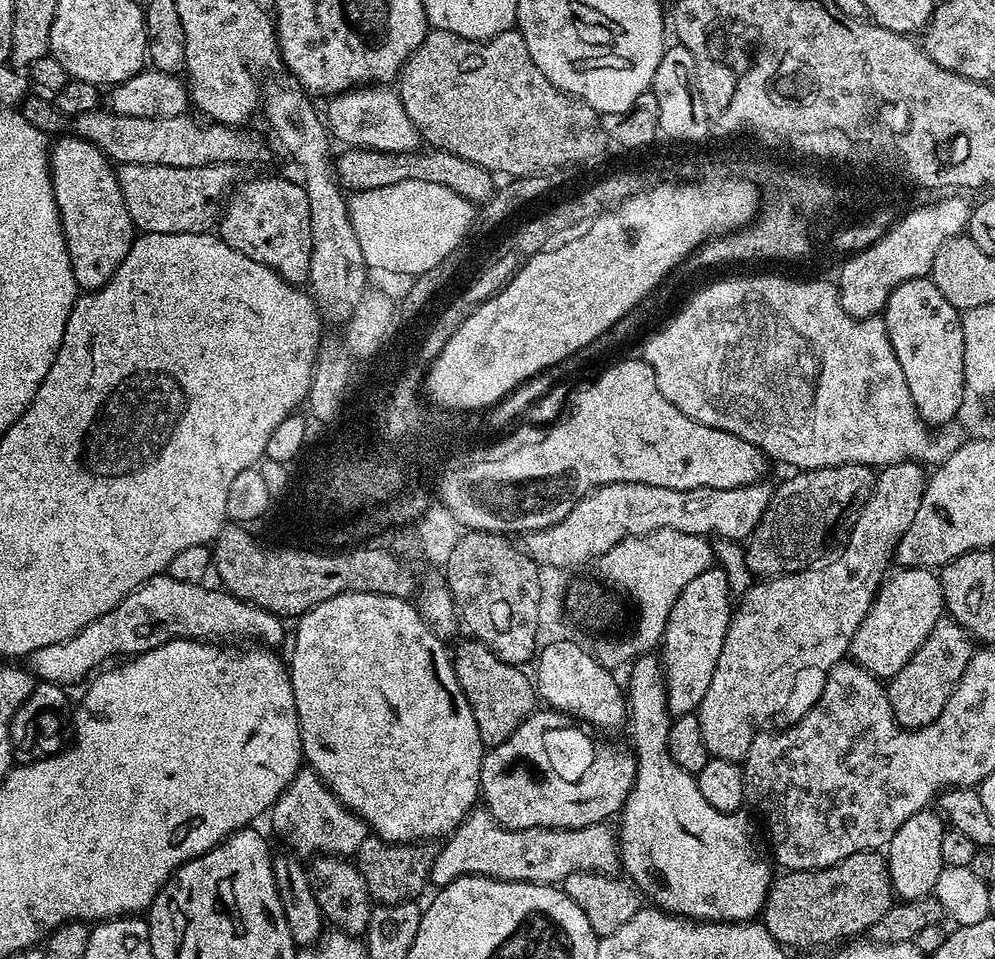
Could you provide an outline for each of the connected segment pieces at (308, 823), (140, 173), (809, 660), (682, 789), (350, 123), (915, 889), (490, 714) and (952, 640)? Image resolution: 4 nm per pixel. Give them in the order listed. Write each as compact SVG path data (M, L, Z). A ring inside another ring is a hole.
M307 766L301 767L292 784L277 798L270 809L271 816L273 830L301 858L343 853L344 844L361 844L370 834L368 825L356 813L348 811L343 802L326 787L317 772Z
M121 164L116 168L116 177L124 195L126 210L141 233L178 234L212 232L217 227L222 215L222 201L237 183L236 172L238 168L234 164L207 164L204 168Z
M914 463L890 465L877 475L872 497L855 513L851 521L856 532L849 534L844 549L829 564L820 562L800 572L787 572L784 576L761 579L741 598L740 605L735 605L726 630L725 644L714 666L713 677L710 678L709 689L698 707L702 742L709 757L743 761L754 738L761 731L760 722L772 712L775 704L783 703L796 672L810 664L822 662L833 668L849 655L854 634L862 618L866 618L868 607L872 605L889 571L888 563L893 563L898 542L902 534L906 534L910 522L914 522L914 514L918 514L926 472Z
M640 654L635 657L632 666L632 677L628 684L626 680L626 728L627 731L632 731L632 736L636 739L636 780L624 800L624 807L618 813L618 843L622 872L625 872L623 875L645 897L648 895L652 899L649 901L655 907L671 912L673 916L691 918L696 922L751 921L761 915L764 899L768 897L768 890L774 879L773 865L766 852L764 857L759 842L752 837L752 824L744 814L714 810L714 806L710 806L710 802L702 798L702 790L698 790L695 775L671 760L667 736L673 717L666 702L661 661L655 655L652 657L652 654Z
M357 86L347 92L333 95L326 110L326 124L331 135L341 140L341 145L353 148L377 148L379 152L410 152L417 147L418 129L410 122L400 101L399 91L388 86Z
M925 810L906 818L902 826L894 834L894 838L886 846L888 873L892 879L893 893L901 901L911 902L927 896L938 882L938 874L942 867L942 838L946 831L945 821L939 811Z
M475 638L457 639L454 648L456 676L464 691L466 702L474 714L478 734L485 749L498 746L522 726L524 719L532 715L538 704L538 697L533 681L524 673L523 667L507 664L498 658L488 647ZM536 704L536 705L535 705Z
M942 618L936 624L922 646L908 659L906 666L891 677L887 685L888 701L900 727L909 730L925 728L936 720L972 660L973 651L971 637L956 621Z

